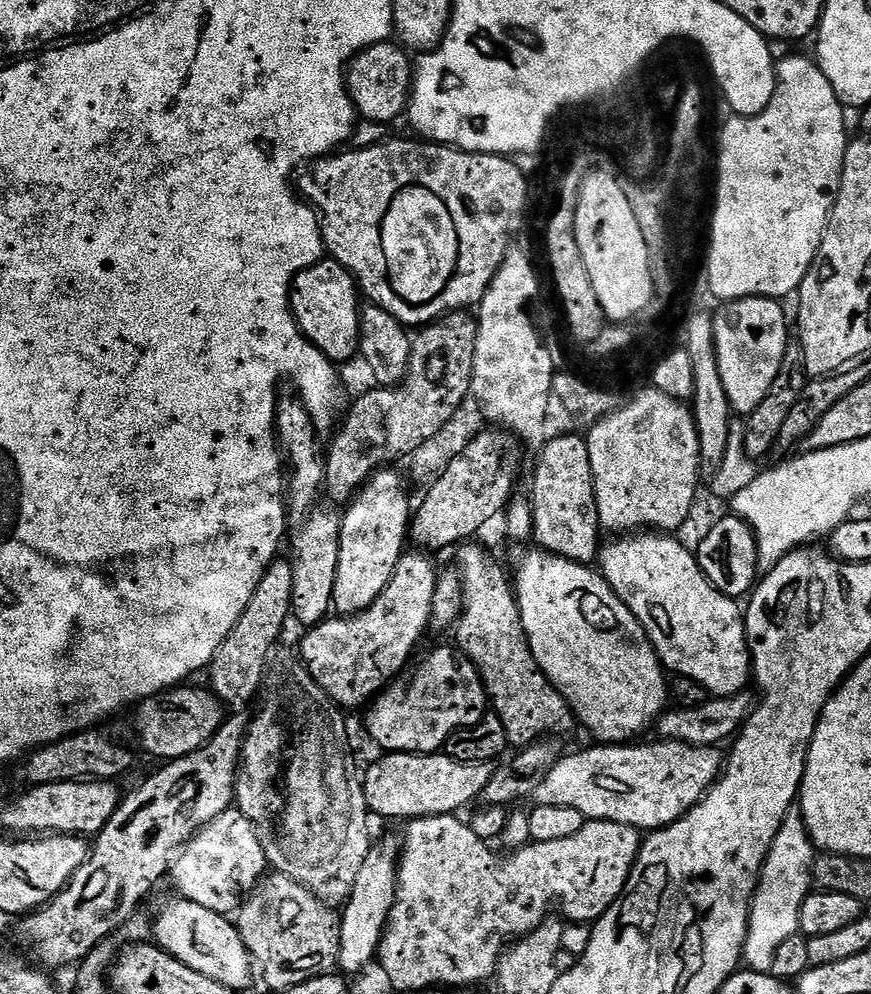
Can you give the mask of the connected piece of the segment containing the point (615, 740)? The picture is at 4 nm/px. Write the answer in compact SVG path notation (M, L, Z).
M535 550L520 564L516 576L514 572L514 591L516 594L516 605L520 607L520 617L522 618L522 626L524 633L528 639L530 650L534 654L534 658L538 662L538 666L548 675L548 681L554 685L559 692L566 698L566 702L572 707L573 717L577 721L580 720L597 736L597 741L604 744L622 744L631 741L648 723L655 721L657 717L665 711L664 703L670 700L670 684L664 681L666 677L665 669L660 663L660 657L657 656L652 643L648 641L648 635L645 634L644 628L638 622L638 618L634 618L634 614L630 614L630 610L618 598L618 594L614 594L614 590L604 580L603 575L595 567L587 564L575 564L573 560L563 560L560 556L554 556L550 552L543 550Z

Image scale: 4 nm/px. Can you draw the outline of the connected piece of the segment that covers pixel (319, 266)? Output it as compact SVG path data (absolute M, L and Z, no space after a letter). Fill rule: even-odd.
M322 259L296 275L292 281L290 307L304 337L318 350L322 350L329 360L345 362L357 355L360 347L362 296L358 291L356 277L336 260Z

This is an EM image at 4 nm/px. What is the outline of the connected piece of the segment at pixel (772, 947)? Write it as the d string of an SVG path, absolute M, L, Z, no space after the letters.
M796 810L788 812L768 851L768 859L760 869L760 882L755 885L748 909L748 937L742 960L751 971L771 973L778 946L800 932L800 911L814 884L812 864L817 855L803 816Z

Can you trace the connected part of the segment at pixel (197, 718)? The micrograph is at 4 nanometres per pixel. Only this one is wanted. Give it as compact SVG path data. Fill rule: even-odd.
M177 686L165 690L139 705L136 732L140 735L140 744L150 755L161 756L161 761L177 760L197 752L224 725L226 709L220 699L207 687L188 687Z

